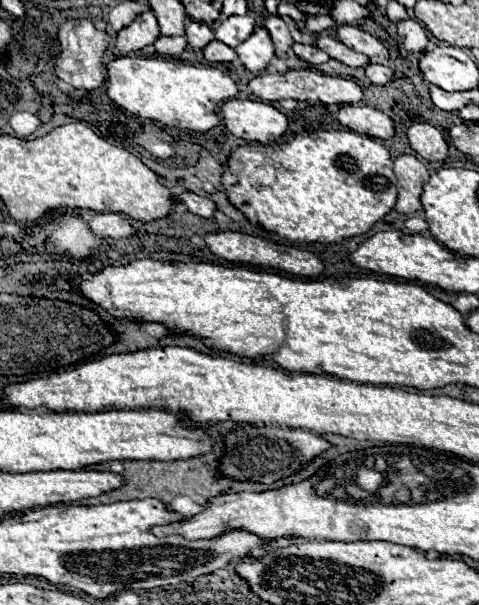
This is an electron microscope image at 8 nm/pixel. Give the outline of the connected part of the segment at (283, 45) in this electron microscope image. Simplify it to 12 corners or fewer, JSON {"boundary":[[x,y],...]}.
{"boundary":[[280,16],[266,18],[272,42],[278,52],[288,52],[294,40]]}

